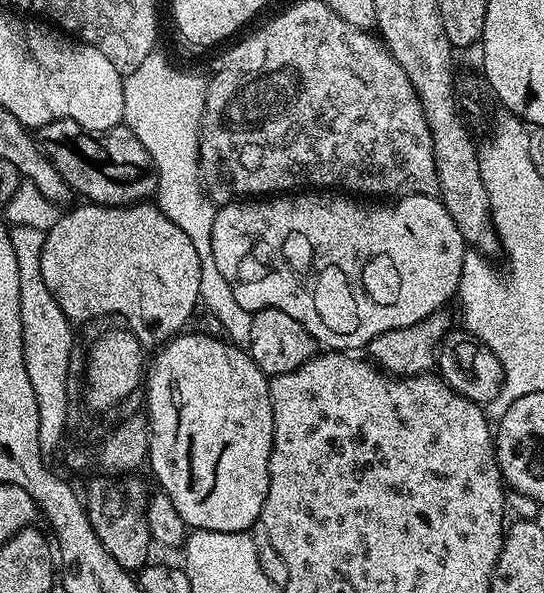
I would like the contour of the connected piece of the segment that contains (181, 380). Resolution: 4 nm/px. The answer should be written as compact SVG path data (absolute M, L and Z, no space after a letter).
M192 331L173 336L147 365L146 464L152 467L160 483L157 484L159 491L165 492L170 502L174 502L174 510L182 514L189 529L247 533L259 521L268 493L268 459L272 457L269 377L264 375L264 371L252 361L251 355L243 347L219 335L199 336Z

